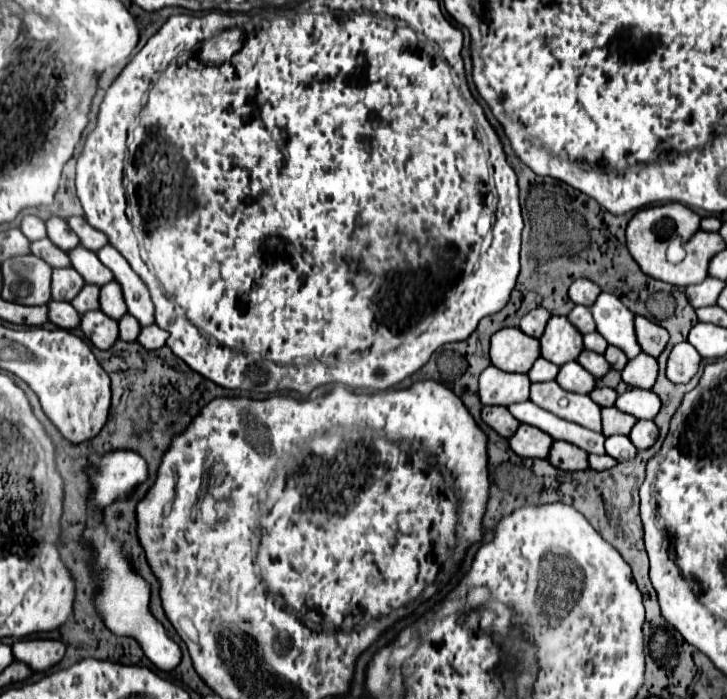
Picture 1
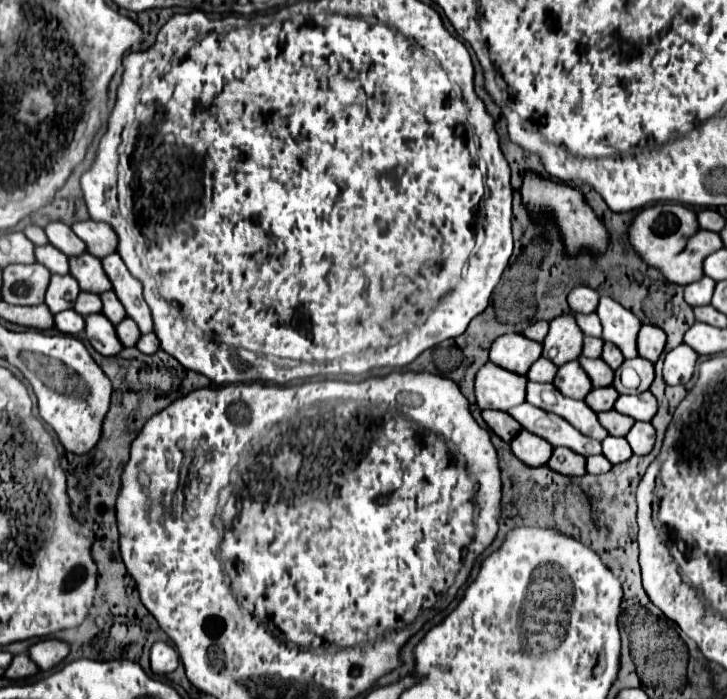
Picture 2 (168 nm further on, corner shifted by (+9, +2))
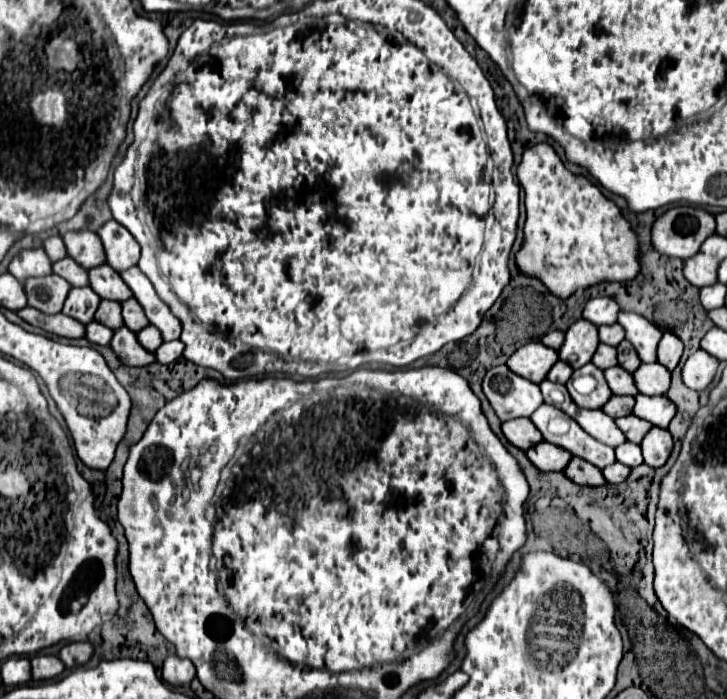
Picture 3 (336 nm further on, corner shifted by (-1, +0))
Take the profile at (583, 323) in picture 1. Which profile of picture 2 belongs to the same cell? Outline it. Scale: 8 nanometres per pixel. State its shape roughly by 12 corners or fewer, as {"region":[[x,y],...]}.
{"region":[[574,313],[584,335],[600,337],[602,325],[596,313]]}

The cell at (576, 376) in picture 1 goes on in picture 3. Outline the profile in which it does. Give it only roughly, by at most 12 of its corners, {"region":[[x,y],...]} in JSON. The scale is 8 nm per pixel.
{"region":[[592,363],[574,370],[568,391],[582,409],[602,409],[612,397]]}

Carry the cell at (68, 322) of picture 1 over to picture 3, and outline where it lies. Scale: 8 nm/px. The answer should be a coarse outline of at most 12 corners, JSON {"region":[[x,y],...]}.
{"region":[[96,323],[86,325],[86,339],[96,345],[108,345],[112,333]]}

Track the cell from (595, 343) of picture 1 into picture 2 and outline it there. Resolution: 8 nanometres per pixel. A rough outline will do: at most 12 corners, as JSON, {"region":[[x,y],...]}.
{"region":[[584,337],[582,355],[596,359],[602,353],[600,337]]}

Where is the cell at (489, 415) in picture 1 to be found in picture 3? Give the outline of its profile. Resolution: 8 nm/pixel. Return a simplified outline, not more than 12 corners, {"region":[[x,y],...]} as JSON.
{"region":[[530,419],[502,423],[514,447],[528,451],[542,441]]}

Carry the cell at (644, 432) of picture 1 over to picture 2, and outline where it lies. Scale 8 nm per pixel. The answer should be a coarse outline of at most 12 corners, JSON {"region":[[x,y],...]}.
{"region":[[636,421],[626,435],[636,455],[654,447],[652,425]]}

